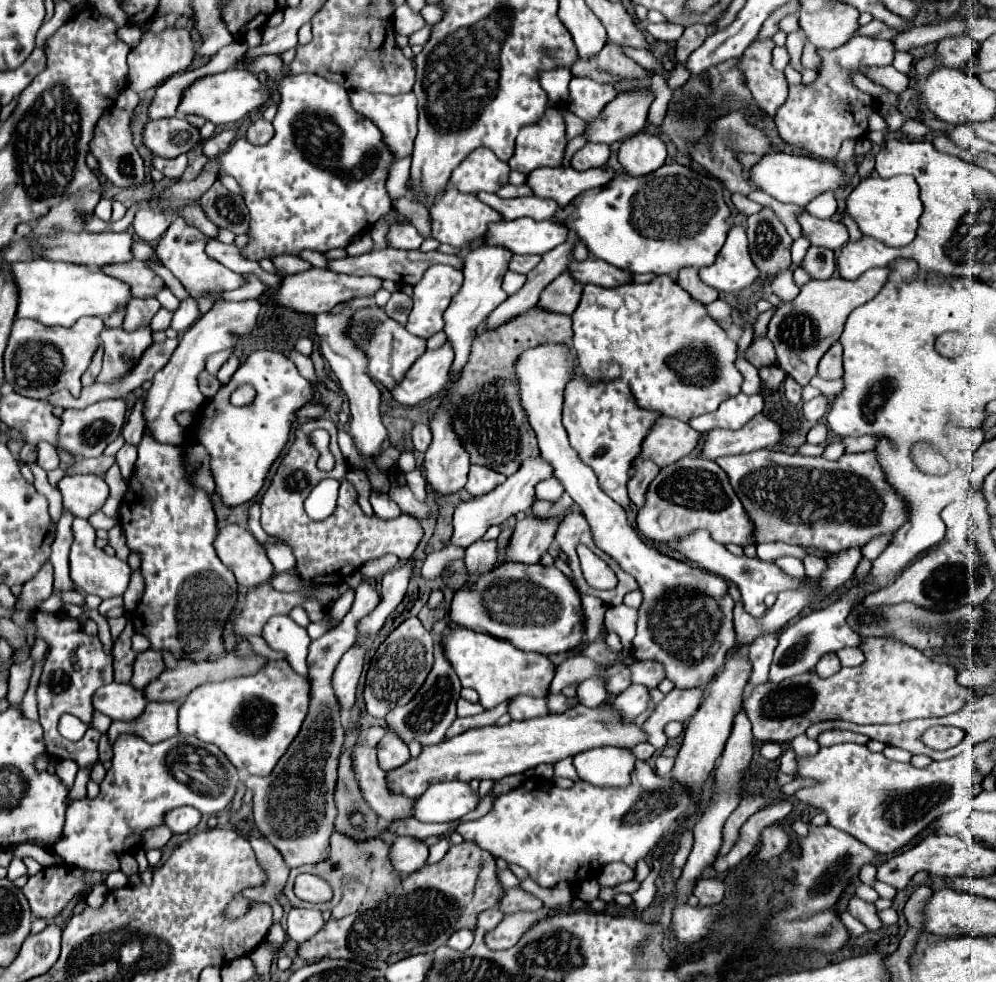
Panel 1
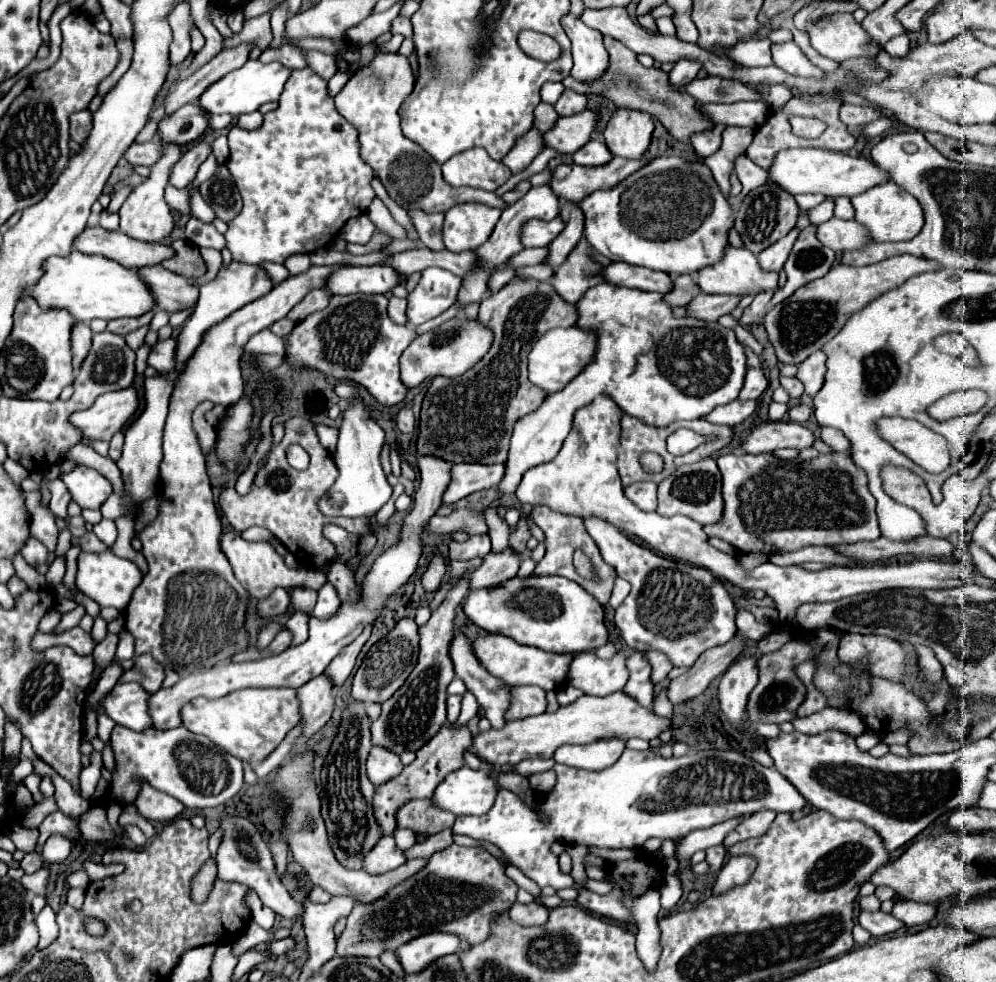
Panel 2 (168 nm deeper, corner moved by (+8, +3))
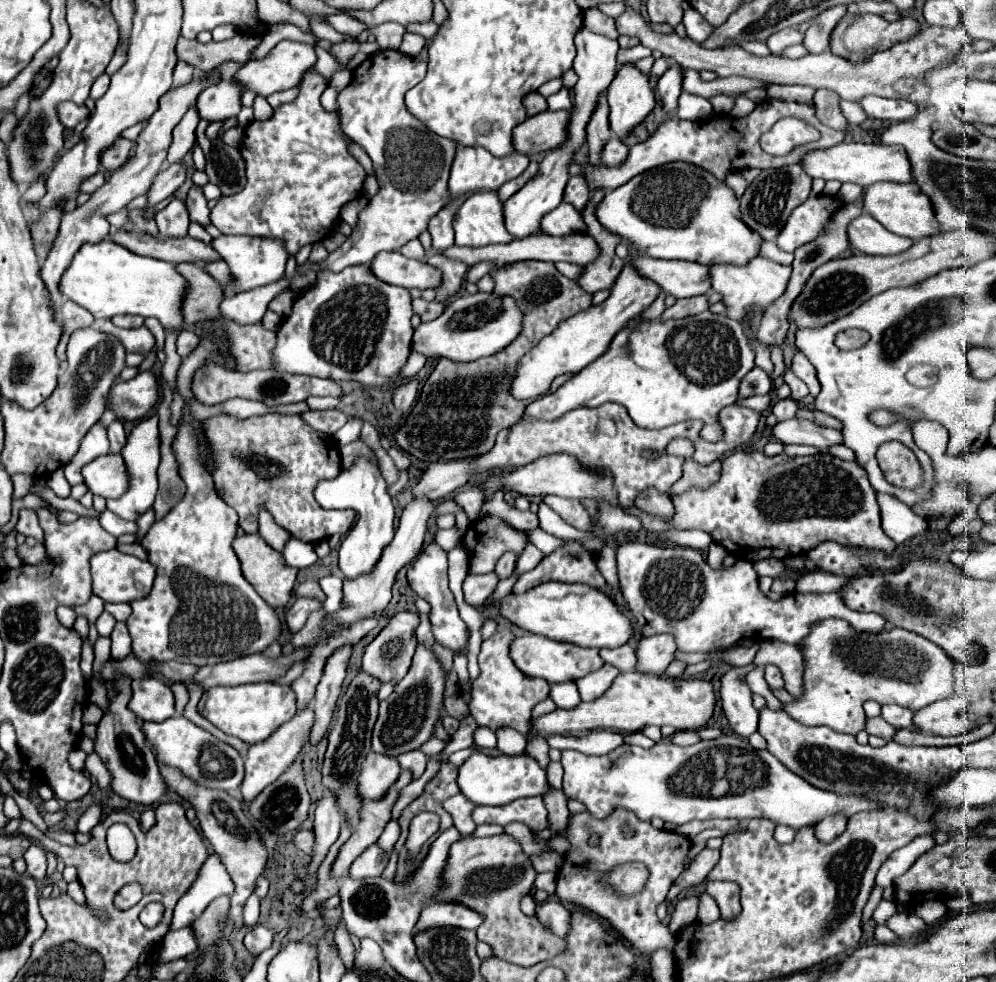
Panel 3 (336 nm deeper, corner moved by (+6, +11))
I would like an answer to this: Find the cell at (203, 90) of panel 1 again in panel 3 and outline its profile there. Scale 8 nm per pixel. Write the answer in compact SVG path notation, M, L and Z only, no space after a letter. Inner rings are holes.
M284 40L284 42L276 44L268 52L268 56L264 56L262 60L250 60L244 66L240 66L238 72L234 74L234 82L238 82L242 86L242 90L252 90L258 96L264 96L266 98L266 96L270 96L274 92L280 92L280 90L288 90L288 88L298 86L302 74L306 70L310 70L314 66L314 62L316 62L316 54L314 54L314 48L312 46Z

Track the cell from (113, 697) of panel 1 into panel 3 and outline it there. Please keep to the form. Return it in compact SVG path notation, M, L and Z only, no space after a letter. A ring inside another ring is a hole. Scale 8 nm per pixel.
M158 678L132 680L132 700L128 708L146 722L162 722L174 714L172 690Z

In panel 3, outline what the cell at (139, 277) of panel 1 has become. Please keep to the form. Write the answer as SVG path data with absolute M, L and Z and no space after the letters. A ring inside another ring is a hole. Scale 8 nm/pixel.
M184 262L176 264L180 276L186 278L186 294L182 300L182 316L186 324L194 324L200 320L218 318L218 306L222 302L222 290L218 282L208 276L198 264Z

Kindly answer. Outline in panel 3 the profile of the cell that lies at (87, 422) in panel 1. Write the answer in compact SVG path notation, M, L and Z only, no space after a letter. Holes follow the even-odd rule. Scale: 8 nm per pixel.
M146 370L128 382L118 382L106 396L106 410L112 410L116 420L130 422L144 418L158 400L156 376Z

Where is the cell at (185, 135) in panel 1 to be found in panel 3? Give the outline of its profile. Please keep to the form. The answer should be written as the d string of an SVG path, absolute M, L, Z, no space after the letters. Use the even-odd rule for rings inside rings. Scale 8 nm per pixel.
M220 80L208 86L196 98L196 110L202 120L220 122L240 112L242 88L232 80Z

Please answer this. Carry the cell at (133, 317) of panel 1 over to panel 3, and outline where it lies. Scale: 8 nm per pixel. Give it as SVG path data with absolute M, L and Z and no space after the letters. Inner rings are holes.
M114 316L112 322L118 328L140 328L144 324L144 318L142 316Z

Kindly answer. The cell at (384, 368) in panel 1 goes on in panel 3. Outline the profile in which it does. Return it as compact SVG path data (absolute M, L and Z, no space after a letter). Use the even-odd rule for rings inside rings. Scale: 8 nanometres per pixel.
M368 264L350 266L338 274L320 270L314 288L310 288L304 296L300 296L294 302L290 318L284 318L280 330L276 332L278 336L274 348L276 370L332 380L356 380L364 386L376 388L394 388L396 384L402 384L406 380L402 376L402 368L408 362L410 340L414 334L410 318L412 306L408 290L380 282L378 278L372 276Z

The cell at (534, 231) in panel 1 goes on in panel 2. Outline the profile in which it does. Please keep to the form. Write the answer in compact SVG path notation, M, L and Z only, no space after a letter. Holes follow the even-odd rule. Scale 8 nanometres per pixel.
M556 216L550 222L542 222L542 220L532 220L524 224L522 230L522 242L526 248L540 248L540 246L548 246L560 232L564 230L564 222L560 216Z

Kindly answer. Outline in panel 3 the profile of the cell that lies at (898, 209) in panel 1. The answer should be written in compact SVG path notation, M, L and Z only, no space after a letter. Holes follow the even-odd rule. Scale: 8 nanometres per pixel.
M876 182L864 190L862 200L864 212L868 212L872 218L876 218L884 228L888 228L894 234L920 240L932 234L938 234L938 220L934 216L930 198L920 192L920 188L912 182L898 184L898 182Z

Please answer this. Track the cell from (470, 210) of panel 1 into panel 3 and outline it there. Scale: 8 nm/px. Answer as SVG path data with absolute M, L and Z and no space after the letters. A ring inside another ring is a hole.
M476 192L458 210L454 218L458 246L488 246L514 240L504 228L502 202L496 192Z

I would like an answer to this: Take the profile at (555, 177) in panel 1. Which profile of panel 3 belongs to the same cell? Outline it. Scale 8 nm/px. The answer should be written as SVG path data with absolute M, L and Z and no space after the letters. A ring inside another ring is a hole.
M764 100L754 108L752 114L738 118L738 120L728 116L728 114L722 114L718 118L710 118L710 120L704 120L704 122L688 122L688 120L680 120L680 118L674 116L674 118L666 120L646 142L632 146L626 160L620 166L612 168L612 166L604 166L604 164L600 164L600 166L584 164L582 176L584 176L584 180L588 180L588 186L592 190L596 190L596 188L614 190L614 188L622 186L632 176L636 176L644 170L682 160L682 162L688 162L688 164L694 164L694 166L708 170L718 180L724 180L724 176L728 172L736 172L736 170L744 170L744 168L780 168L780 166L788 166L788 164L798 164L800 156L806 154L808 150L830 148L834 144L840 144L844 138L846 138L846 132L832 130L816 118L814 105L788 102L788 100ZM786 116L794 116L804 120L820 130L822 138L818 142L796 146L788 156L770 156L760 148L758 140L764 132L770 130L770 126L774 126L774 122L778 122L780 118L786 118Z

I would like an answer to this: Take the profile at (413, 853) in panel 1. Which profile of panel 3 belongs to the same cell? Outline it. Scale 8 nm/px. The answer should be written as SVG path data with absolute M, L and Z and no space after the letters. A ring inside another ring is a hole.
M372 844L368 846L350 866L350 876L352 878L370 878L370 876L380 876L388 864L388 854L378 846Z

